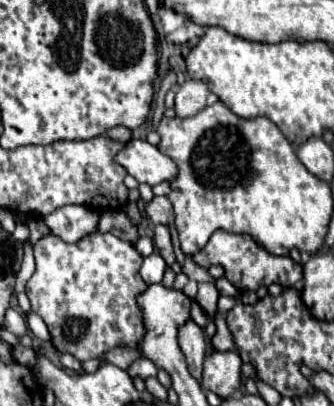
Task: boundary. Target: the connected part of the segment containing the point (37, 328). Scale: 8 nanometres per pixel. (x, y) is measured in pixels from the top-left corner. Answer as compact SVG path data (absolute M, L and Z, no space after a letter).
M30 311L30 313L26 315L26 323L28 323L28 329L32 331L34 337L38 337L38 339L42 339L42 341L50 341L50 333L48 333L48 329L46 329L46 323L40 319L38 313Z

